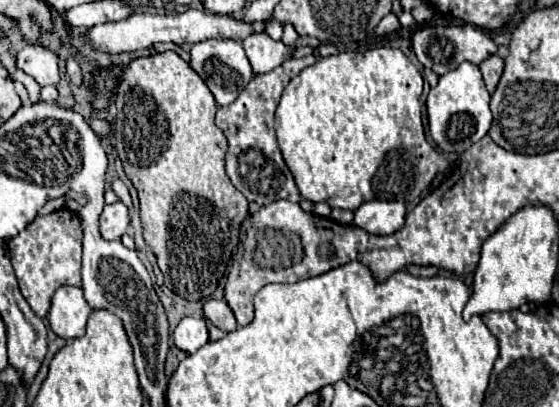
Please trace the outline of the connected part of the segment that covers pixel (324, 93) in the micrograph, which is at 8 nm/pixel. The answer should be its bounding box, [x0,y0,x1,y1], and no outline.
[275,47,449,211]

